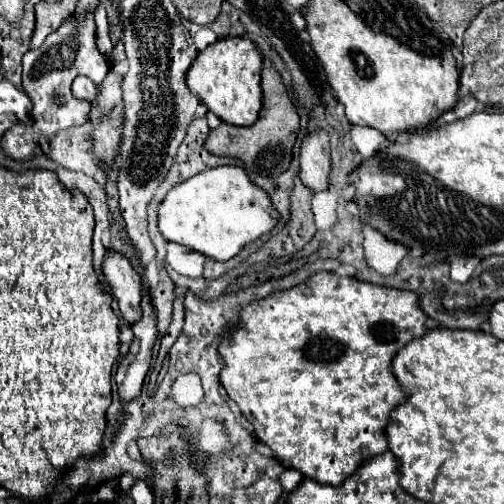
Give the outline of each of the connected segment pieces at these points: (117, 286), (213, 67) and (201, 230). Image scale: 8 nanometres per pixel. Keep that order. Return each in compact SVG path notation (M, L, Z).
M117 252L107 254L107 258L103 262L103 272L105 272L105 280L109 284L111 294L119 300L123 318L129 324L139 322L143 318L141 276L133 270L129 260Z
M219 38L215 44L207 46L197 54L187 70L185 82L189 90L199 96L199 100L223 122L235 126L251 126L259 120L263 108L263 88L261 88L261 68L263 56L249 38Z
M217 166L177 184L159 206L159 232L207 258L227 262L247 244L269 234L279 222L279 212L269 194L259 188L243 166Z

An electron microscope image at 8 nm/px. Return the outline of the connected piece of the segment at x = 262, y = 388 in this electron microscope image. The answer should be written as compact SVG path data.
M317 272L305 284L299 284L299 286L283 290L283 292L275 292L269 298L259 300L259 302L251 302L249 306L243 308L237 328L233 328L233 332L229 332L223 338L221 346L219 346L219 352L225 360L225 368L221 372L221 384L227 390L227 396L237 404L241 414L253 424L253 432L257 434L257 438L263 444L267 444L287 468L295 468L303 476L307 476L311 480L319 480L321 484L341 486L343 480L349 478L351 474L355 474L365 460L369 460L373 456L379 456L379 454L389 450L387 448L385 426L389 422L389 414L405 400L403 398L405 392L399 386L399 382L397 382L397 378L391 370L391 362L393 362L395 354L405 344L409 344L411 340L415 340L419 336L425 336L429 332L427 320L429 320L429 316L423 312L421 300L415 292L377 286L377 284L371 284L371 282L361 282L357 278L343 278L343 276L337 276L337 274L331 274L331 272Z

